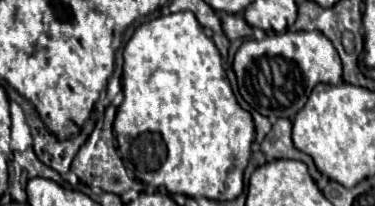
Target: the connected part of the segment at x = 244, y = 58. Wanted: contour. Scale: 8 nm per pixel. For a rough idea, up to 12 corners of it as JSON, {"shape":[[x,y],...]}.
{"shape":[[320,32],[269,33],[234,56],[240,96],[294,120],[310,90],[340,84]]}

